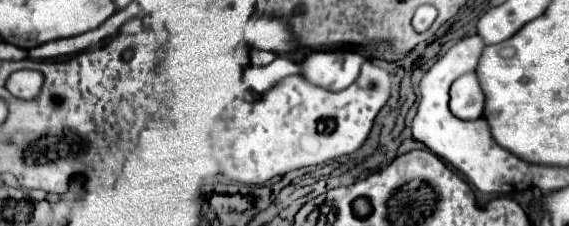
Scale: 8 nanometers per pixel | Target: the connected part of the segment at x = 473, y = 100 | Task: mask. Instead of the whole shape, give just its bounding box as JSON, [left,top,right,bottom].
[451,72,485,120]

